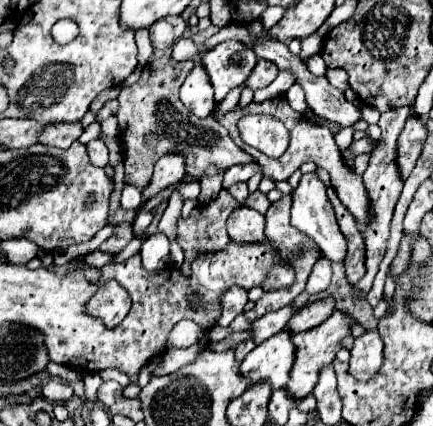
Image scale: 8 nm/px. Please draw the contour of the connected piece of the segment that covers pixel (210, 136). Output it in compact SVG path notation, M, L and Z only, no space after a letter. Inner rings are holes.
M179 62L179 66L163 66L153 68L145 66L141 78L127 88L121 88L117 100L117 126L119 134L117 140L123 148L123 164L125 164L125 184L145 188L151 180L151 172L155 162L165 154L181 154L185 158L185 172L189 176L201 178L205 174L223 172L233 164L253 162L253 158L243 152L229 136L229 132L215 122L211 116L205 120L197 120L179 100L179 88L187 74L193 70L195 62ZM157 136L155 146L147 146L145 138Z

